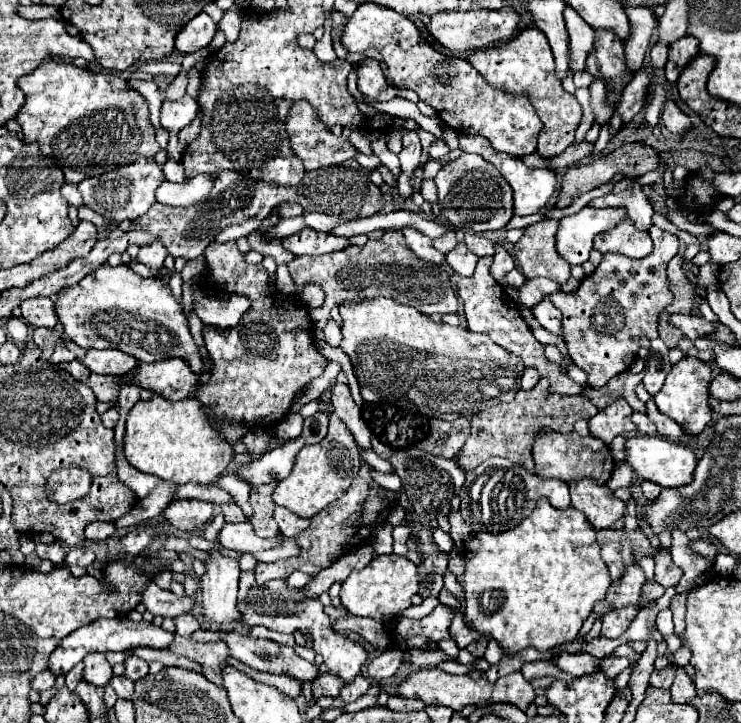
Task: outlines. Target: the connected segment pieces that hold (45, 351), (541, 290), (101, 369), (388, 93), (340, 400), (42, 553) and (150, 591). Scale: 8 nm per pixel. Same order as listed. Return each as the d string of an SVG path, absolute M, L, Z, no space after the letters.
M58 323L54 329L42 329L42 327L40 327L40 329L34 329L32 339L34 339L34 343L40 347L44 359L50 359L50 357L52 357L52 351L54 351L58 339L62 337L62 333L64 333L64 329L62 329L60 323Z
M536 277L536 279L528 279L522 289L520 289L520 303L532 307L536 301L540 301L544 295L552 295L560 291L560 285L554 283L552 279L546 277Z
M88 349L86 357L82 357L82 363L94 371L94 373L112 373L112 375L124 375L130 371L138 361L130 355L124 355L122 351L110 351L110 349Z
M364 59L364 63L358 67L358 89L362 91L366 101L372 101L372 103L390 101L394 97L403 97L413 103L419 101L419 97L414 91L403 91L394 85L390 85L384 79L382 67L376 59Z
M336 383L332 387L330 393L330 403L334 407L334 413L348 425L348 429L352 431L356 443L360 447L370 447L370 431L360 415L360 409L354 405L352 397L350 397L350 389L344 383Z
M54 541L50 545L36 543L36 555L40 559L50 559L54 565L62 565L64 563L64 557L66 557L66 549L58 541Z
M154 581L146 583L146 589L142 591L142 603L152 615L160 617L176 617L192 609L190 597L176 597L172 591L160 589Z

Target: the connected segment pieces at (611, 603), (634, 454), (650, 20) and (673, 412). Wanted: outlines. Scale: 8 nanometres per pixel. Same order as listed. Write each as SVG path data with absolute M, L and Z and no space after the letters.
M630 565L626 569L622 581L610 585L604 603L598 603L594 607L594 613L598 615L598 619L602 619L606 613L620 609L620 607L628 607L628 605L638 607L644 583L646 583L646 577L644 577L642 569L638 565Z
M630 437L626 439L626 463L634 469L634 473L646 481L654 481L660 487L680 487L692 481L696 469L696 455L680 445L672 443L664 437Z
M628 7L626 15L630 19L630 37L624 43L626 63L630 71L638 71L642 67L644 55L648 51L652 33L658 25L658 17L648 7Z
M682 357L676 365L672 365L664 387L658 391L658 395L654 397L660 413L664 413L666 417L674 419L680 427L684 427L688 433L698 435L712 419L712 409L708 405L708 387L710 387L712 375L710 375L710 365L706 361L700 361L696 357Z

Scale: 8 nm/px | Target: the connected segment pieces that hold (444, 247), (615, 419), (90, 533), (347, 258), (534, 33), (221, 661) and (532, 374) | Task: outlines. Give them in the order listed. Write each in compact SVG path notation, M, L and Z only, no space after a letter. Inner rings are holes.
M454 229L446 231L446 233L444 233L442 237L438 237L438 239L432 239L434 249L438 249L440 253L448 253L450 249L454 249L456 243L458 243L458 241L456 241L456 235L454 235Z
M620 397L614 403L610 403L604 411L598 411L590 421L590 435L602 439L606 445L612 443L616 435L636 431L636 425L632 423L632 407Z
M94 521L94 523L88 523L84 533L86 533L86 539L90 539L90 541L102 541L102 539L108 539L114 535L114 523Z
M386 231L382 239L368 241L364 247L350 245L342 251L334 251L330 255L318 257L294 257L288 263L290 277L294 279L298 293L304 283L318 285L324 293L324 305L318 309L308 309L314 331L322 331L328 323L328 315L332 307L340 307L346 301L366 301L376 297L390 297L402 305L410 305L424 315L432 313L456 313L458 301L450 283L450 275L446 267L428 265L418 259L408 247L400 231Z
M524 29L518 37L504 45L468 53L466 61L470 61L474 69L478 69L478 73L486 79L490 87L504 93L522 93L530 99L530 103L538 111L538 117L544 123L544 129L538 135L538 153L542 157L560 155L566 147L572 145L574 133L582 121L582 107L576 97L566 93L562 89L562 83L558 83L554 75L554 57L548 39L540 29ZM530 89L534 89L534 93Z
M176 635L174 641L170 643L168 651L176 653L176 655L184 655L184 657L200 663L204 669L204 677L222 687L222 669L226 669L226 665L230 665L226 661L228 659L228 645L224 645L222 641L198 643L198 641Z
M526 369L526 371L524 371L524 377L522 377L522 385L520 385L520 389L528 391L528 389L532 389L538 381L540 381L538 371L536 371L536 369Z

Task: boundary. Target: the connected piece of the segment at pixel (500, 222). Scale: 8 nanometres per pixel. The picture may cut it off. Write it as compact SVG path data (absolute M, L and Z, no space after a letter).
M462 153L458 159L442 165L438 175L434 177L438 189L438 207L442 217L454 227L474 233L498 231L506 227L512 211L512 189L508 181L490 165L484 157L474 153Z

